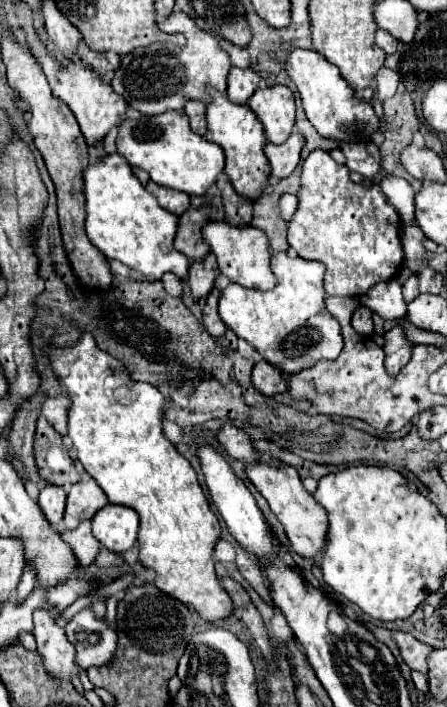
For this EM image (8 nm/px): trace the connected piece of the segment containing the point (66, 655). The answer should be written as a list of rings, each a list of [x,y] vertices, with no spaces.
[[[37,609],[33,613],[33,623],[37,653],[43,655],[43,663],[49,673],[57,679],[71,679],[71,675],[77,675],[75,647],[69,643],[65,629],[57,623],[57,619],[49,611]]]

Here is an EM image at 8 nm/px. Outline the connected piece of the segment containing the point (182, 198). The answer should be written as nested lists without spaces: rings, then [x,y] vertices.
[[[153,181],[147,183],[147,191],[151,195],[155,195],[155,199],[159,201],[159,205],[175,215],[181,215],[183,211],[189,209],[189,195],[183,193],[183,191],[175,191],[175,189],[169,189],[169,187],[161,187]]]

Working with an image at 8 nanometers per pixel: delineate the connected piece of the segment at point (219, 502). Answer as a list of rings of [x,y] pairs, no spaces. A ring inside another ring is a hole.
[[[201,445],[195,455],[201,461],[201,471],[203,471],[209,495],[211,495],[217,511],[225,519],[231,535],[245,547],[245,551],[249,551],[251,555],[255,555],[259,561],[265,559],[265,557],[269,557],[269,553],[277,549],[277,543],[275,543],[273,535],[269,533],[269,527],[267,527],[267,523],[263,519],[263,513],[259,511],[259,507],[255,503],[255,497],[251,495],[251,491],[247,489],[247,485],[243,483],[243,479],[239,479],[233,473],[233,469],[225,461],[223,453],[217,451],[217,449],[213,449],[211,445]]]

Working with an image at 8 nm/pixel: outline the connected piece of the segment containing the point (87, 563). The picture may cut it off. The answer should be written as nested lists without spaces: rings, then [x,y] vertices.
[[[91,521],[81,523],[73,531],[61,529],[61,537],[65,539],[65,543],[69,543],[69,547],[73,549],[81,567],[91,567],[95,563],[95,557],[101,549],[101,543],[91,533]]]

